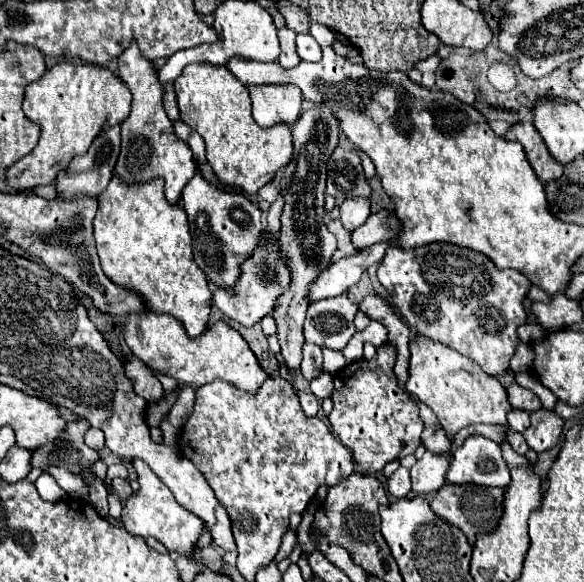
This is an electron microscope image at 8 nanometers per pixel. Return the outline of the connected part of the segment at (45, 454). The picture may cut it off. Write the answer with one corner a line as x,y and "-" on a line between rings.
86,420
66,424
66,430
62,432
64,436
58,438
58,442
32,450
32,468
46,472
48,466
58,466
78,474
82,466
94,464
98,460
98,454
84,444
84,432
88,428
90,424

